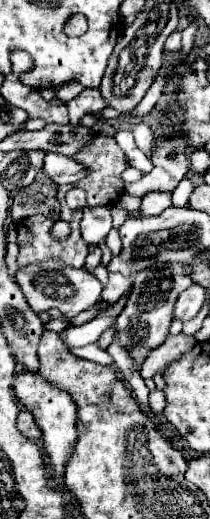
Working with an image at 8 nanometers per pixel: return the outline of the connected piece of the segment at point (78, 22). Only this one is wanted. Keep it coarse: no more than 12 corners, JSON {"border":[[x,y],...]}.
{"border":[[73,16],[65,24],[67,36],[87,30],[85,16]]}

